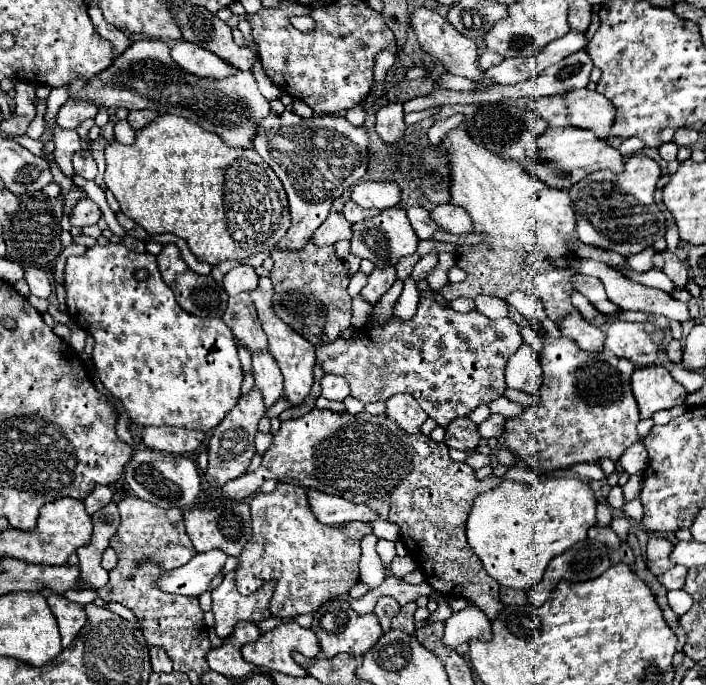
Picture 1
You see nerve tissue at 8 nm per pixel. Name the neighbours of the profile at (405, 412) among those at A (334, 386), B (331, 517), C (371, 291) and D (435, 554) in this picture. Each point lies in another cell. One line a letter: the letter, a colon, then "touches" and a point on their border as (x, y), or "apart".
A: apart
B: apart
C: apart
D: touches (399, 427)

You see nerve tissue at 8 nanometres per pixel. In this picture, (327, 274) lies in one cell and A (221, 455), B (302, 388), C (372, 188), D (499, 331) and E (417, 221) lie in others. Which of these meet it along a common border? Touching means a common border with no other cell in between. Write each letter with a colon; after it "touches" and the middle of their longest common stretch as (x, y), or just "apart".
A: apart
B: touches (282, 320)
C: apart
D: touches (328, 342)
E: apart

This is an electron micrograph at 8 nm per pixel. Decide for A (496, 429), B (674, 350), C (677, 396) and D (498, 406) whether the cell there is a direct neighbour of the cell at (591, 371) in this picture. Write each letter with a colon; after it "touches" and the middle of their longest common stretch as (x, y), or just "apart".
A: touches (504, 427)
B: apart
C: touches (633, 394)
D: touches (516, 414)

